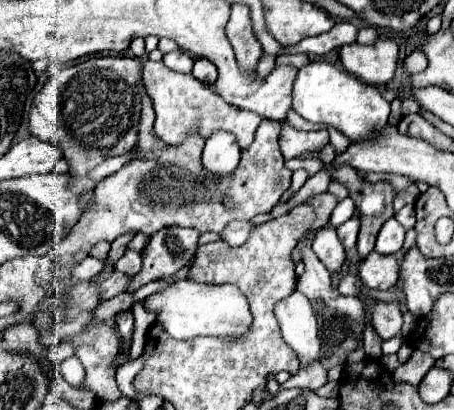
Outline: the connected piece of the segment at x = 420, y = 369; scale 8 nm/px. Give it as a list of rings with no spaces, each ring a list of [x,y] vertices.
[[[414,349],[414,353],[410,355],[410,359],[406,363],[402,363],[392,375],[398,383],[410,383],[410,385],[420,385],[420,381],[424,379],[424,375],[432,369],[434,359],[426,353],[418,353],[418,349]]]

